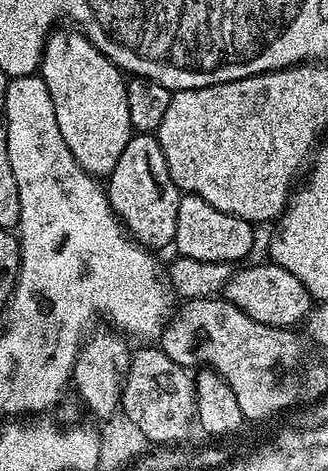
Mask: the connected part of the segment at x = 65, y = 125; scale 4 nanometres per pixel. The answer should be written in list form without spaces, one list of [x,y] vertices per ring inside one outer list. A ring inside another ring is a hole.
[[[61,29],[51,32],[46,40],[40,76],[48,87],[48,95],[52,95],[56,127],[60,127],[64,143],[68,143],[68,151],[72,151],[72,159],[91,177],[106,179],[120,155],[124,155],[124,147],[128,147],[132,136],[127,78],[81,31]]]

